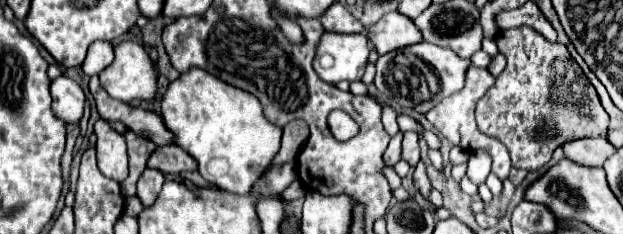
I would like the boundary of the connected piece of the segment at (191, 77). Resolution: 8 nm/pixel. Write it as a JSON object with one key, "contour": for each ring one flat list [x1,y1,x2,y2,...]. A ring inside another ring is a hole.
{"contour":[[190,68,170,82,162,96,162,120,174,134,172,144,196,158,200,174,212,186,232,194,248,194,280,150,282,130,264,120,260,102,202,68]]}

